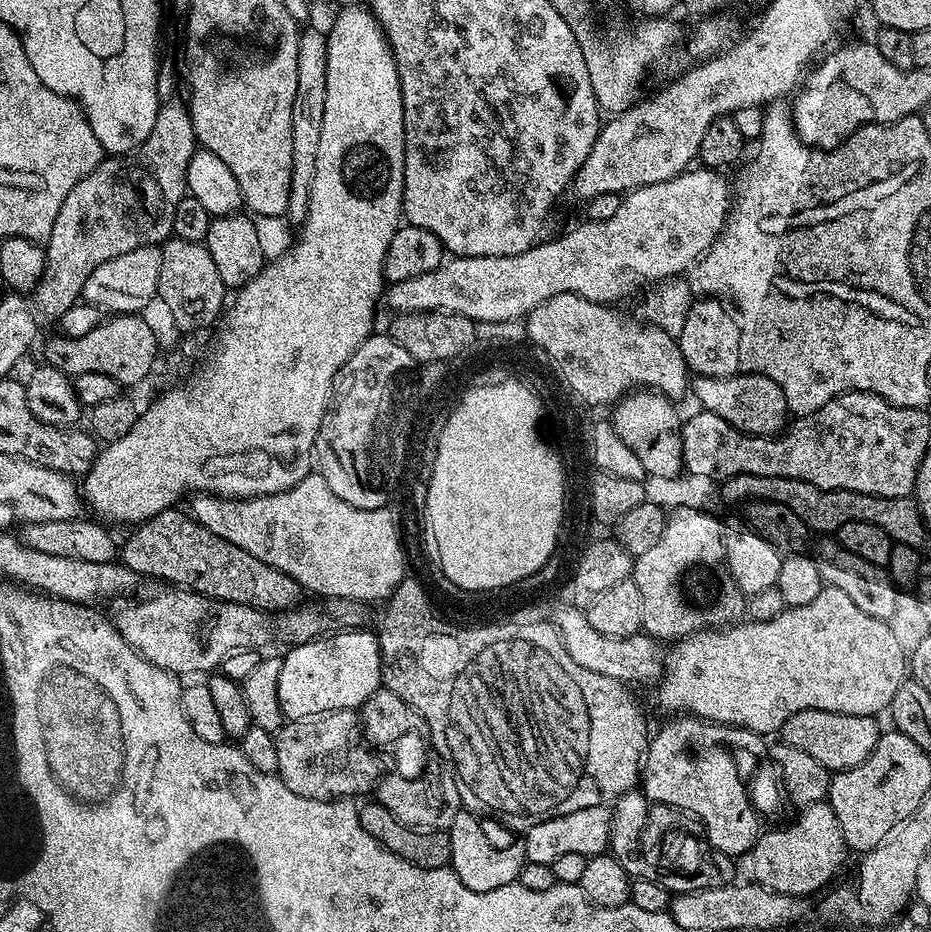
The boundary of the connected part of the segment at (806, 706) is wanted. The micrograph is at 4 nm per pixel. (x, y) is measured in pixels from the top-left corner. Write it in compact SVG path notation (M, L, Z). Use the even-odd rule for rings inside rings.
M827 586L814 602L787 607L778 618L709 626L679 637L672 646L672 653L666 656L664 675L655 685L656 700L672 712L668 714L687 714L761 734L779 733L786 718L794 718L802 710L879 717L883 708L891 709L894 694L898 694L898 686L906 679L906 653L894 638L889 621L870 618L842 590Z

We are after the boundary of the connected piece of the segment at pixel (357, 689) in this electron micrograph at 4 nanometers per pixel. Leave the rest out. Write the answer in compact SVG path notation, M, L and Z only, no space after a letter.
M345 630L342 632L334 632L326 636L320 636L316 640L311 640L305 644L294 644L287 649L288 653L282 656L282 671L278 674L278 702L282 702L282 714L288 720L301 720L302 718L310 718L311 716L323 716L326 712L334 710L342 710L343 708L351 708L359 710L363 708L364 703L371 698L381 687L384 678L384 660L380 657L380 644L376 640L376 633L372 630Z

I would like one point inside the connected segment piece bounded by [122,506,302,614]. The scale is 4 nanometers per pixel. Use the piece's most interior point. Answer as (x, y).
(173, 547)

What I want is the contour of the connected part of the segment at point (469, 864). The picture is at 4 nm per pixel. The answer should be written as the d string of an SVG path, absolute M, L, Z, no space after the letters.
M461 810L447 829L452 872L462 878L462 886L475 892L498 890L498 886L517 883L526 863L523 839L499 819L488 819L492 820L479 820L474 813Z

